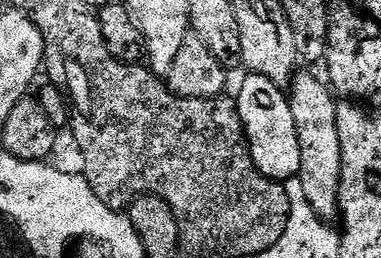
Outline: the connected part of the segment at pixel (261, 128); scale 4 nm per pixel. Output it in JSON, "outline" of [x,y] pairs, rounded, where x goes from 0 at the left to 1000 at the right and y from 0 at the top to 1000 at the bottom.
{"outline":[[[643,291],[630,360],[617,360],[619,422],[640,477],[640,516],[667,612],[667,643],[701,698],[753,705],[785,686],[793,643],[793,566],[782,566],[782,500],[761,430],[759,360],[696,295]]]}

